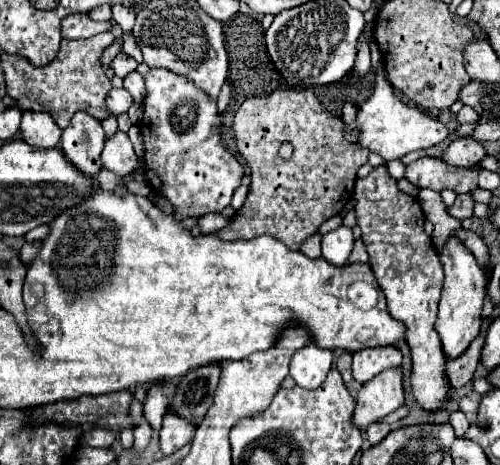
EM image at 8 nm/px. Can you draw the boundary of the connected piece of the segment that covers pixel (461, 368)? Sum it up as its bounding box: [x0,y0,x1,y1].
[445,337,483,389]

